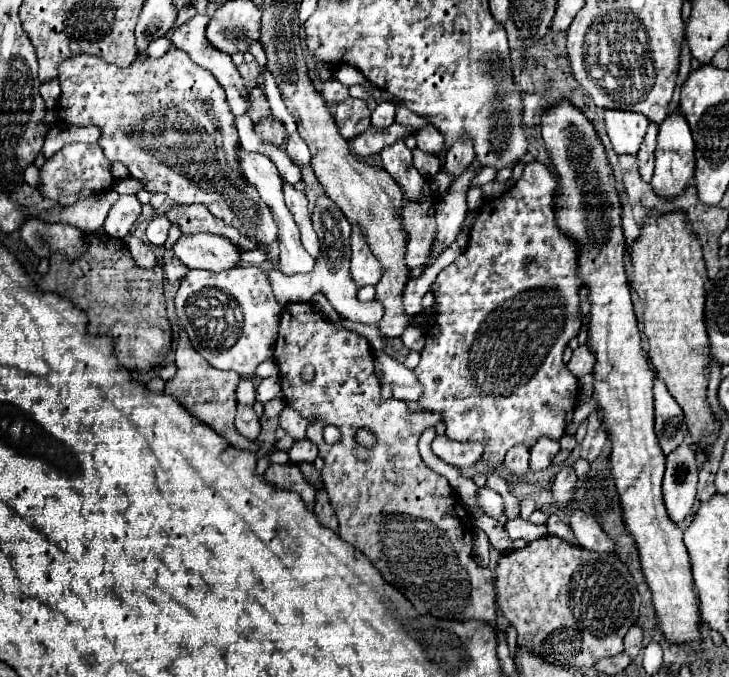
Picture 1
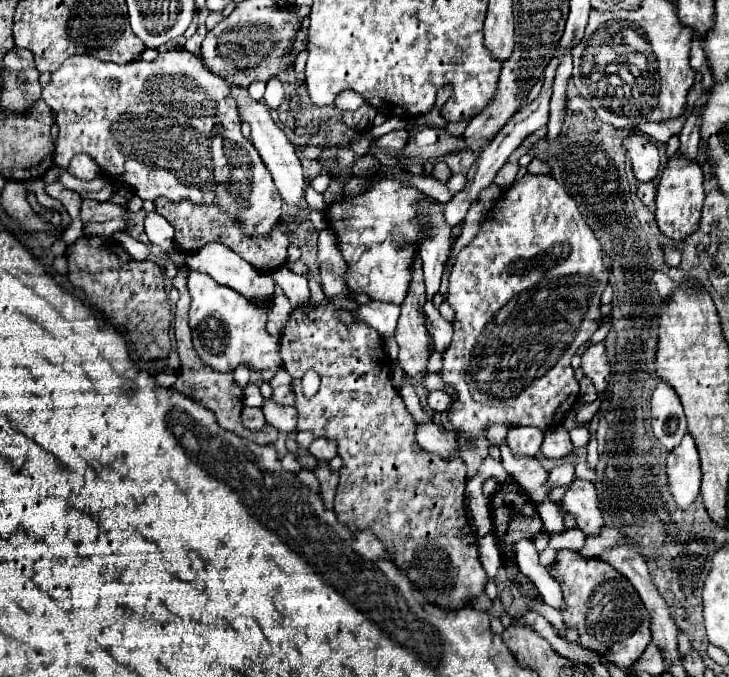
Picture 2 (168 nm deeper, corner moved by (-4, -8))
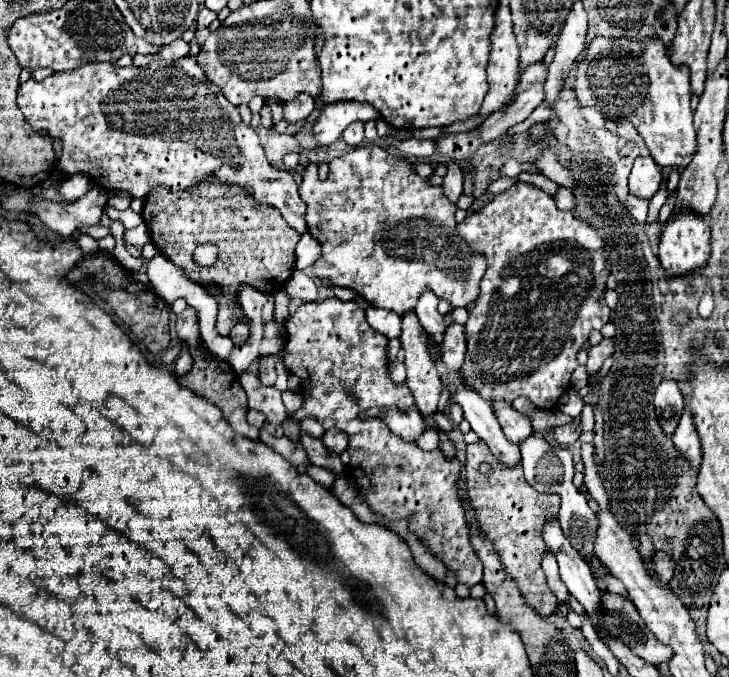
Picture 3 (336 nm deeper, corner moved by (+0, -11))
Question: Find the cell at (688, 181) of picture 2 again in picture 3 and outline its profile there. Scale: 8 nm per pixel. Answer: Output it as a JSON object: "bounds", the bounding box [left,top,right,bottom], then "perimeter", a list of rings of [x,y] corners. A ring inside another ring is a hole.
{"bounds":[659,211,709,275],"perimeter":[[[673,211],[663,225],[659,239],[659,261],[669,275],[685,275],[703,267],[709,259],[709,225],[707,219],[697,219],[689,211]]]}

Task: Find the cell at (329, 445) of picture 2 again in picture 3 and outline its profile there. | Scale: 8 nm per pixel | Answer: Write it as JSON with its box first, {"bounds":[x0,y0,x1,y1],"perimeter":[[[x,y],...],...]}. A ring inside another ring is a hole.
{"bounds":[321,429,347,455],"perimeter":[[[329,429],[329,431],[323,435],[321,441],[325,443],[325,447],[327,447],[329,451],[333,451],[333,453],[337,453],[337,455],[341,455],[341,453],[347,449],[347,435],[345,435],[343,431],[339,431],[339,429]]]}

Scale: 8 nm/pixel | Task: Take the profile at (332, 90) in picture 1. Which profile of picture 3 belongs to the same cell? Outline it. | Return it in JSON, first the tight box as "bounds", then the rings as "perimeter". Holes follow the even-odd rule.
{"bounds":[343,121,363,145],"perimeter":[[[355,121],[355,123],[351,123],[345,131],[343,131],[343,139],[345,139],[345,143],[347,145],[359,145],[359,143],[363,143],[363,121]]]}

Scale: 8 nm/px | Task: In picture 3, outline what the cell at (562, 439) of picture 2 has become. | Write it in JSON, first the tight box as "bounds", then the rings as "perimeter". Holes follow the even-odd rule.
{"bounds":[553,419,581,447],"perimeter":[[[575,419],[573,425],[563,425],[563,427],[557,427],[553,431],[555,435],[555,441],[561,445],[561,447],[567,447],[571,443],[575,443],[581,435],[581,427],[579,427],[579,419]]]}

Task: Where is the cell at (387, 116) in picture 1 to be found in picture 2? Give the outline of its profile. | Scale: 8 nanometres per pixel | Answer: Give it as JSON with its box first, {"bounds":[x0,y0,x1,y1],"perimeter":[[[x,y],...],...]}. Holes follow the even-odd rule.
{"bounds":[375,130,409,150],"perimeter":[[[393,130],[385,136],[381,136],[379,140],[375,140],[377,148],[385,148],[385,150],[403,150],[405,142],[409,140],[409,132],[407,130]]]}

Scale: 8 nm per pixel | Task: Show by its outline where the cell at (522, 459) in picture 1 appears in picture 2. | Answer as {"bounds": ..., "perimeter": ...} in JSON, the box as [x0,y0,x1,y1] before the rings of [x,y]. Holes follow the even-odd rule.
{"bounds":[507,426,545,456],"perimeter":[[[515,426],[509,430],[507,434],[507,444],[511,446],[511,450],[515,454],[527,454],[527,456],[535,456],[541,448],[545,432],[539,428],[531,428],[531,426]]]}

